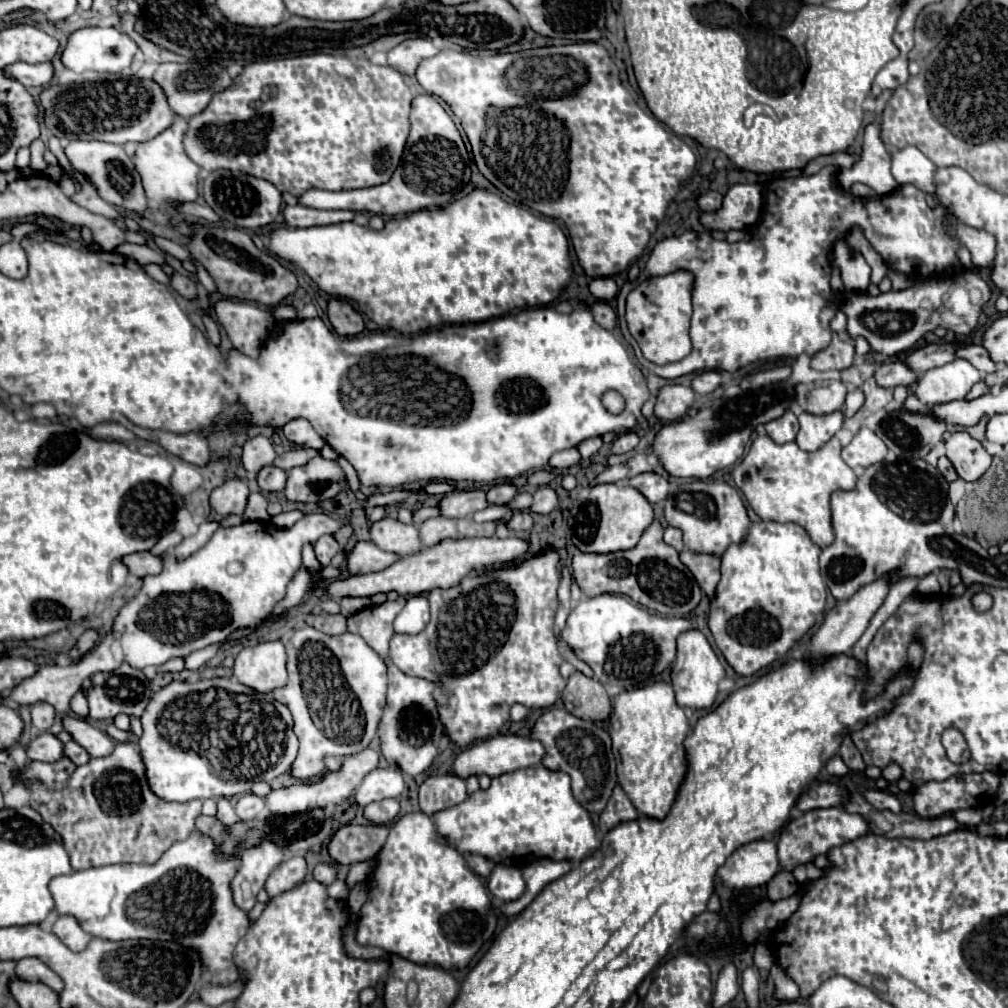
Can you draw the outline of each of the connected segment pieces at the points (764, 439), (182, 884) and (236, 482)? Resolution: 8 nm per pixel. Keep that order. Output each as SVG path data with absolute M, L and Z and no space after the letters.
M757 436L753 440L753 446L749 448L747 456L733 468L731 472L735 486L743 492L749 506L761 520L775 520L775 522L793 522L807 530L811 540L819 544L821 548L833 542L833 530L831 530L831 508L829 508L829 496L833 490L851 490L857 482L855 472L841 460L841 444L837 438L831 438L823 448L815 452L803 452L795 442L787 444L775 444L769 436Z
M195 832L191 838L177 842L163 854L155 866L131 866L131 864L113 864L101 868L87 868L65 876L55 876L49 882L49 892L55 900L55 912L59 916L75 916L79 926L91 936L103 940L131 940L131 938L149 938L149 940L177 940L187 948L199 950L205 970L211 974L215 984L231 984L239 978L239 972L233 964L233 948L243 938L249 928L249 918L243 910L233 904L229 898L229 882L239 868L239 858L227 858L215 852L211 838Z
M231 478L213 490L209 500L211 500L211 508L219 516L229 516L229 514L241 516L247 504L247 496L249 496L247 482L239 478Z

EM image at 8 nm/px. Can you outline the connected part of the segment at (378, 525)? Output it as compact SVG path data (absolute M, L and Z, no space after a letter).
M381 518L371 526L371 540L385 552L409 556L423 548L419 528L413 524L401 524L395 518Z

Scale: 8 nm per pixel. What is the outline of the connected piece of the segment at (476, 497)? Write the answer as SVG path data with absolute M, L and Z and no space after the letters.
M467 490L467 492L455 492L447 494L439 506L443 506L443 516L447 518L465 518L473 516L473 512L483 510L489 506L485 490Z

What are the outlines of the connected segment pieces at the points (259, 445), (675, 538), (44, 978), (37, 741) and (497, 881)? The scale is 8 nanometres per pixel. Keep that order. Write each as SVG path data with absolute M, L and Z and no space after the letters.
M255 436L251 440L245 442L243 446L243 468L247 472L253 472L257 474L263 466L269 466L273 464L275 460L275 450L273 450L273 444L265 438L265 436Z
M667 526L667 528L665 528L665 542L667 542L669 546L673 546L675 550L683 550L681 532L679 532L679 530L675 530L675 528L671 528L671 526Z
M23 958L17 962L17 976L21 980L27 980L27 982L43 982L47 984L53 992L57 992L61 996L63 992L63 980L47 966L43 964L39 958Z
M41 734L33 738L27 746L27 760L41 762L57 762L63 756L63 744L53 734Z
M497 864L489 876L489 892L503 900L503 902L511 902L515 898L519 898L519 894L523 894L523 878L519 874L517 868L513 866L503 866L503 864Z

